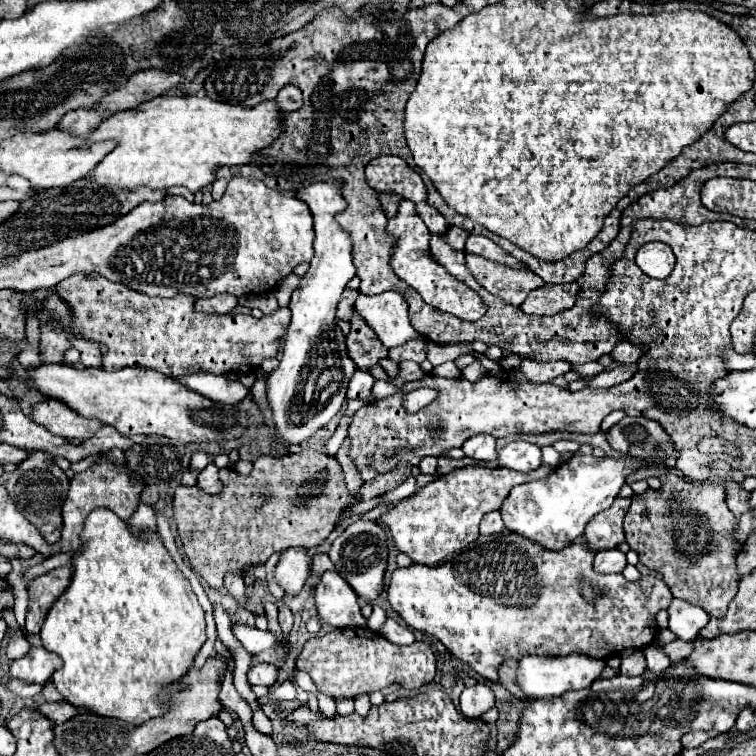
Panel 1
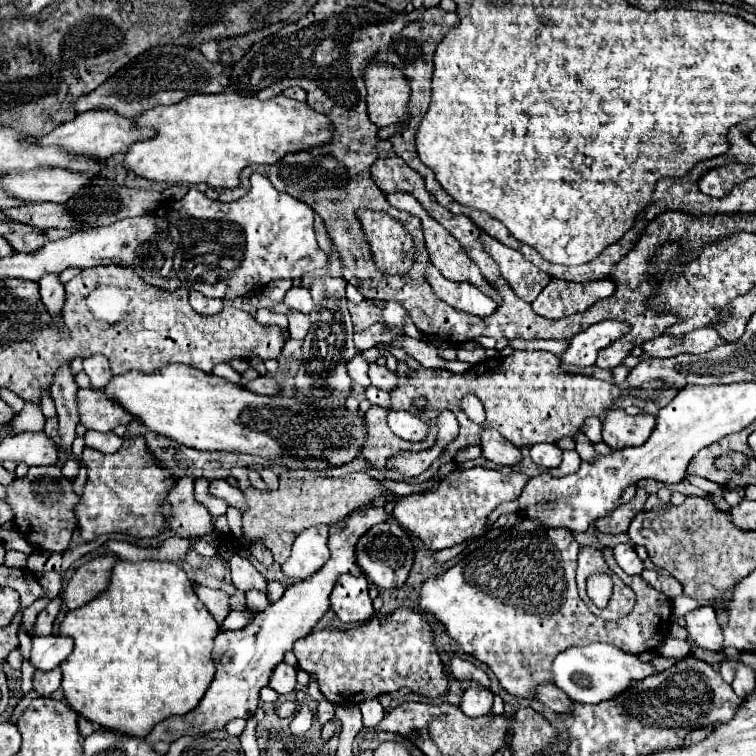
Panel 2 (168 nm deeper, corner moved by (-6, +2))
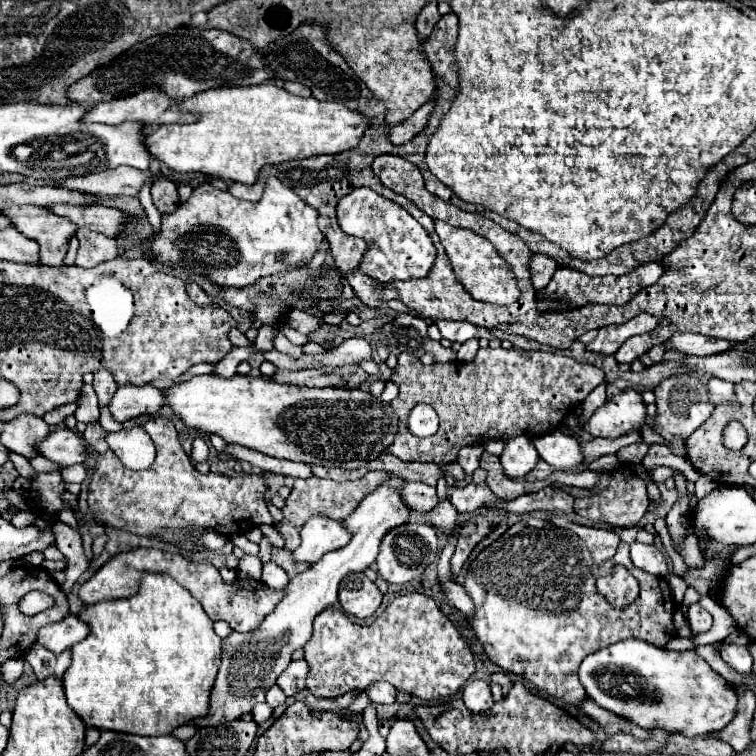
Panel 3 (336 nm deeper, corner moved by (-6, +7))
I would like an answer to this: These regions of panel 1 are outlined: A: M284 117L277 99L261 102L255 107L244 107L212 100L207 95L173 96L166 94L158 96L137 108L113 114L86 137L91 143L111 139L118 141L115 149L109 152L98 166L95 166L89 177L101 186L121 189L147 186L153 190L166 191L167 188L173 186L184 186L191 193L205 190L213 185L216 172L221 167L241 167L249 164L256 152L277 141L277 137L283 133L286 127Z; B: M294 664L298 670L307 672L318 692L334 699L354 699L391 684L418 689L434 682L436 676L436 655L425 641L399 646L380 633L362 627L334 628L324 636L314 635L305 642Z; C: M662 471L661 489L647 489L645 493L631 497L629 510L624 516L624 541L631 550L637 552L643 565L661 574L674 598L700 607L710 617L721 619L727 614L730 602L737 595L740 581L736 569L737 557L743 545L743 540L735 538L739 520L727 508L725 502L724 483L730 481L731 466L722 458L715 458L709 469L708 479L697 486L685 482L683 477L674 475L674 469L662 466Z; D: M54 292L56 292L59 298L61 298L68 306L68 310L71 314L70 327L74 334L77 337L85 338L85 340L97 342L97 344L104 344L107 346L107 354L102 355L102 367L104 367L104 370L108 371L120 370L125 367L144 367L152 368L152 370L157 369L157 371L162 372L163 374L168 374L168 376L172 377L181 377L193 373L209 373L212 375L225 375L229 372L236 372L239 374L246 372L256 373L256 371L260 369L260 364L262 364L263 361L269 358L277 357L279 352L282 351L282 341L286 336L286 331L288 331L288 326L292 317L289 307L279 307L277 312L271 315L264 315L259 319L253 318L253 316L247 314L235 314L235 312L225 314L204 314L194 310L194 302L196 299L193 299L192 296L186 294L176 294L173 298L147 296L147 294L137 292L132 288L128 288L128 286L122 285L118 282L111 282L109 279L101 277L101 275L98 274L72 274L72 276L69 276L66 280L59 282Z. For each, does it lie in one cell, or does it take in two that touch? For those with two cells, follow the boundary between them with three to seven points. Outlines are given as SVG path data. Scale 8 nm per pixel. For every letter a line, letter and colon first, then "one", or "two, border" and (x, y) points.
A: one
B: one
C: one
D: one

